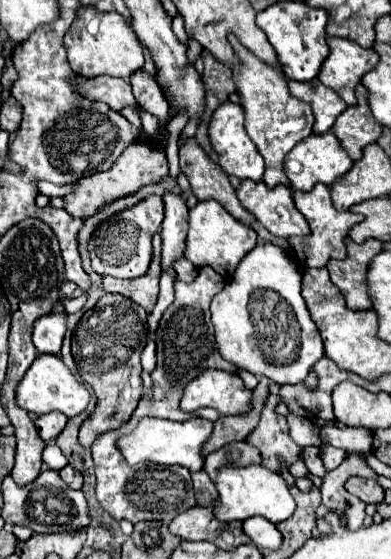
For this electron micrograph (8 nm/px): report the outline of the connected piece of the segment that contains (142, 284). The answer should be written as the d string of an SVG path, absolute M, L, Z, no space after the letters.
M153 237L153 261L147 275L137 279L115 279L103 277L103 287L109 293L119 293L123 297L133 299L139 303L147 313L151 313L153 305L157 303L159 293L159 277L161 277L161 237Z

